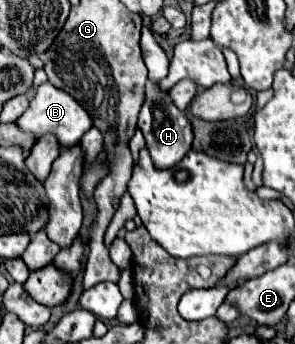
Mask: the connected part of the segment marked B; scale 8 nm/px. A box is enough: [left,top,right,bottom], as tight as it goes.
[17,82,93,150]

